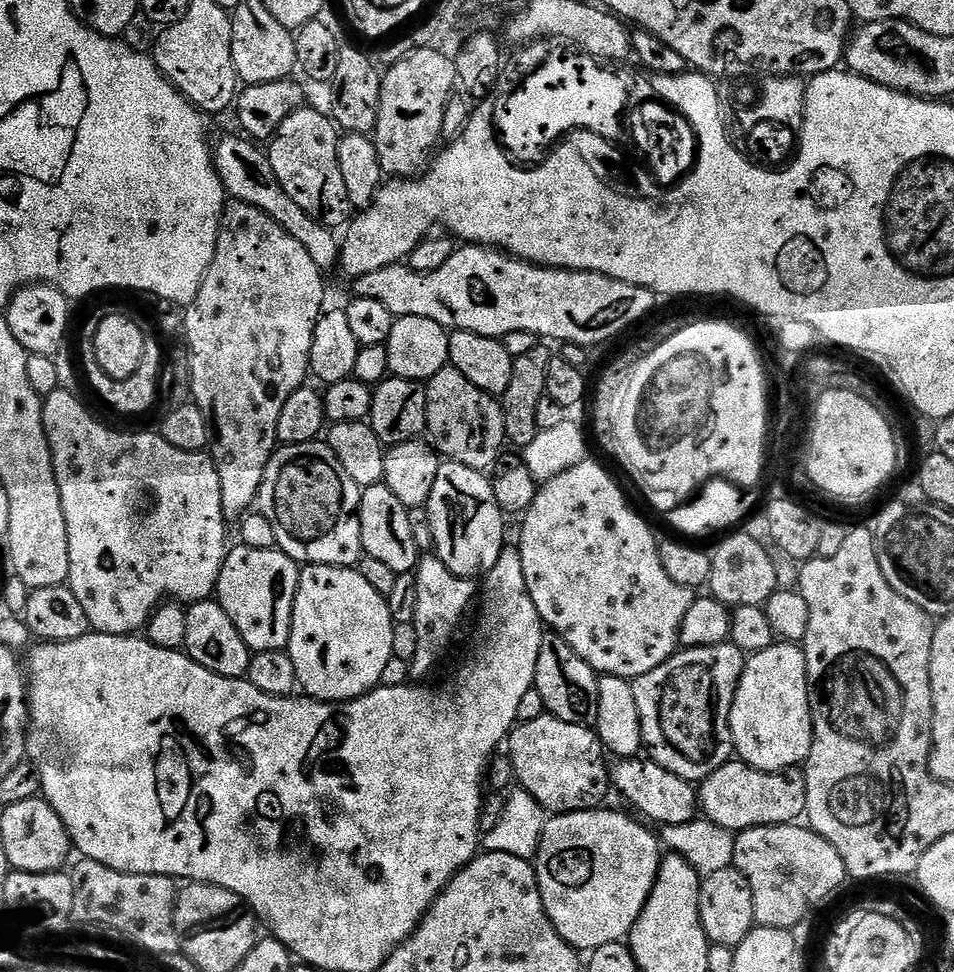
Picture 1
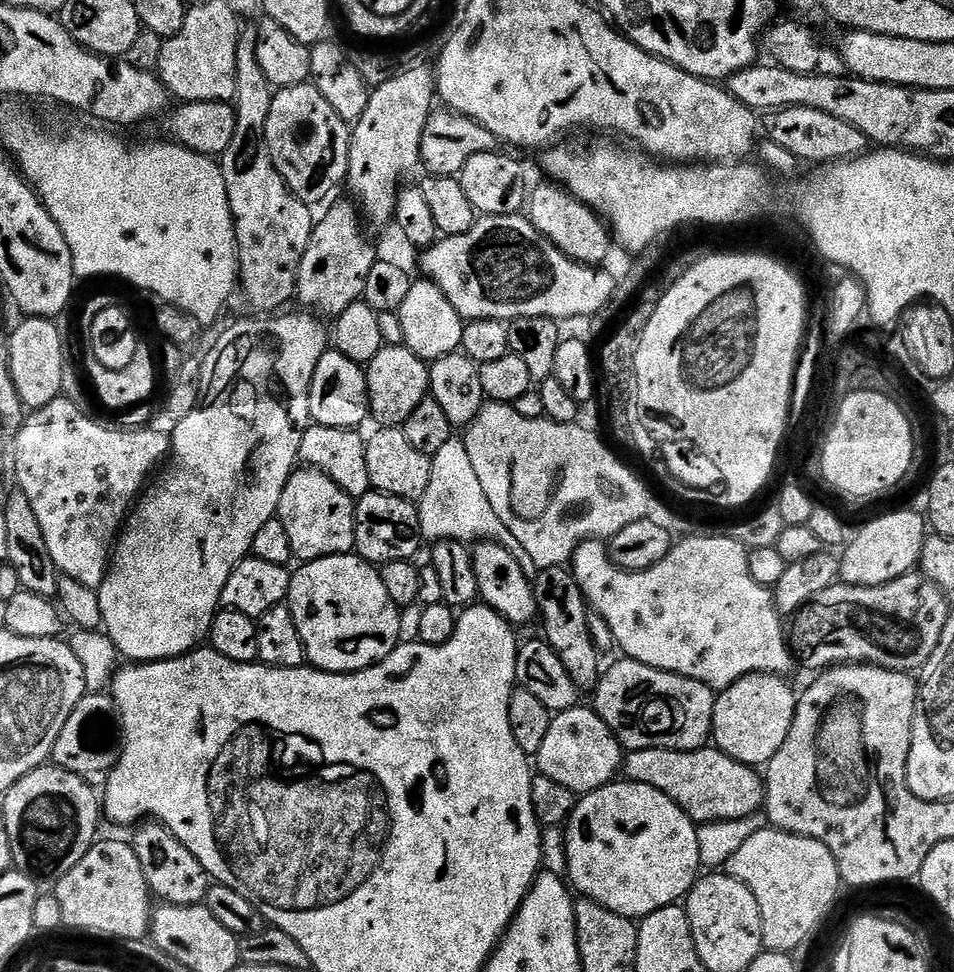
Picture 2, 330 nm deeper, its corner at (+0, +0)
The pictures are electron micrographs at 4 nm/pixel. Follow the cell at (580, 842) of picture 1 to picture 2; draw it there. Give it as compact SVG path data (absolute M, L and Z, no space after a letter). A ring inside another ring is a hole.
M613 782L607 784L605 788L599 788L593 792L581 795L576 801L576 808L568 816L566 823L563 825L565 862L567 864L566 876L570 881L571 887L575 889L579 895L588 900L593 900L601 907L608 911L612 911L616 915L624 916L633 922L639 921L641 918L654 914L658 910L662 910L671 904L680 904L692 890L692 885L698 879L698 873L701 871L700 855L697 853L698 834L696 833L697 825L692 823L691 818L685 814L674 801L666 794L662 794L662 790L658 790L654 786L646 786L645 784L634 784L631 782Z

